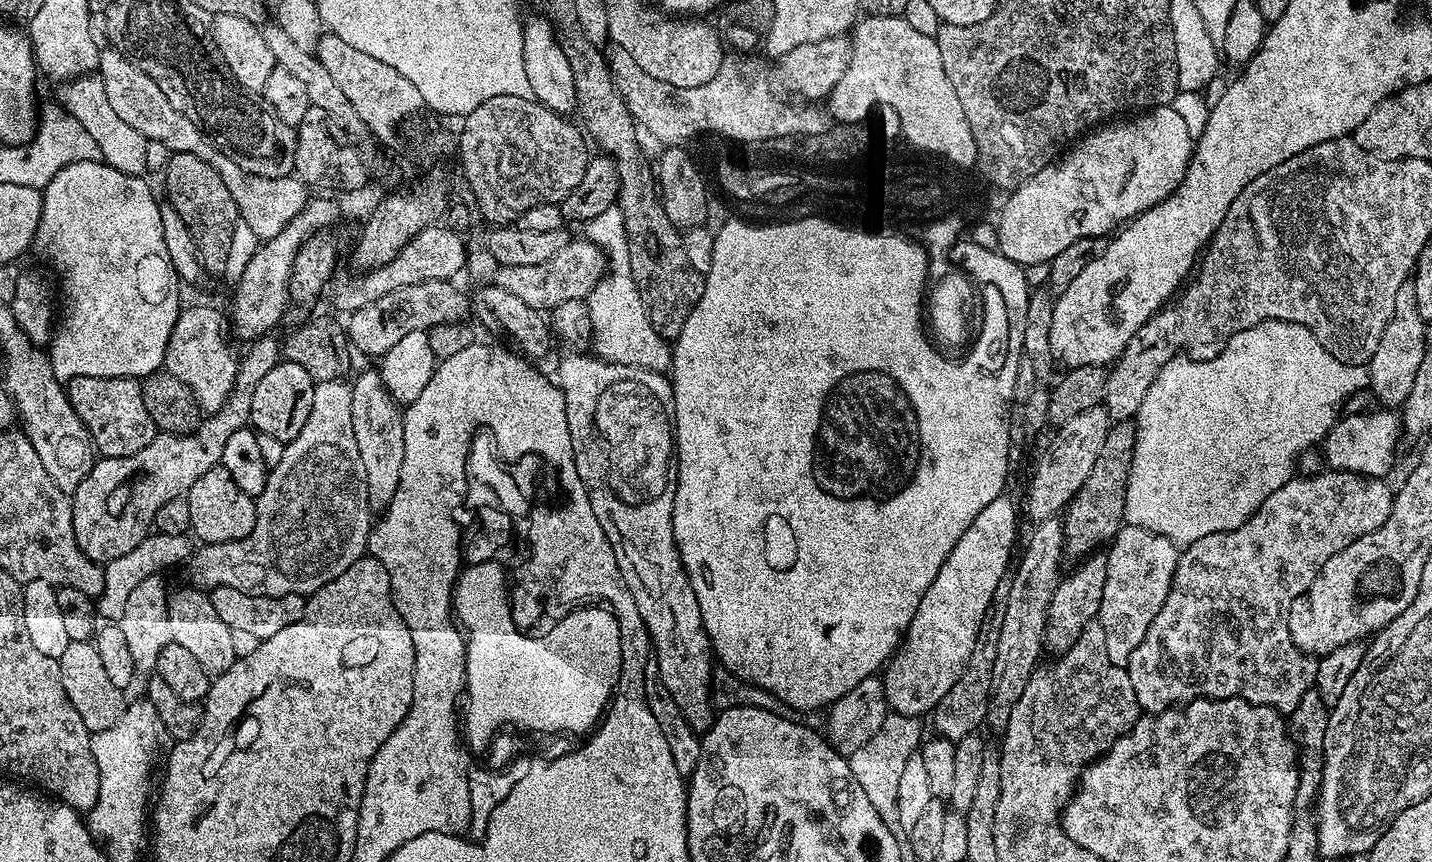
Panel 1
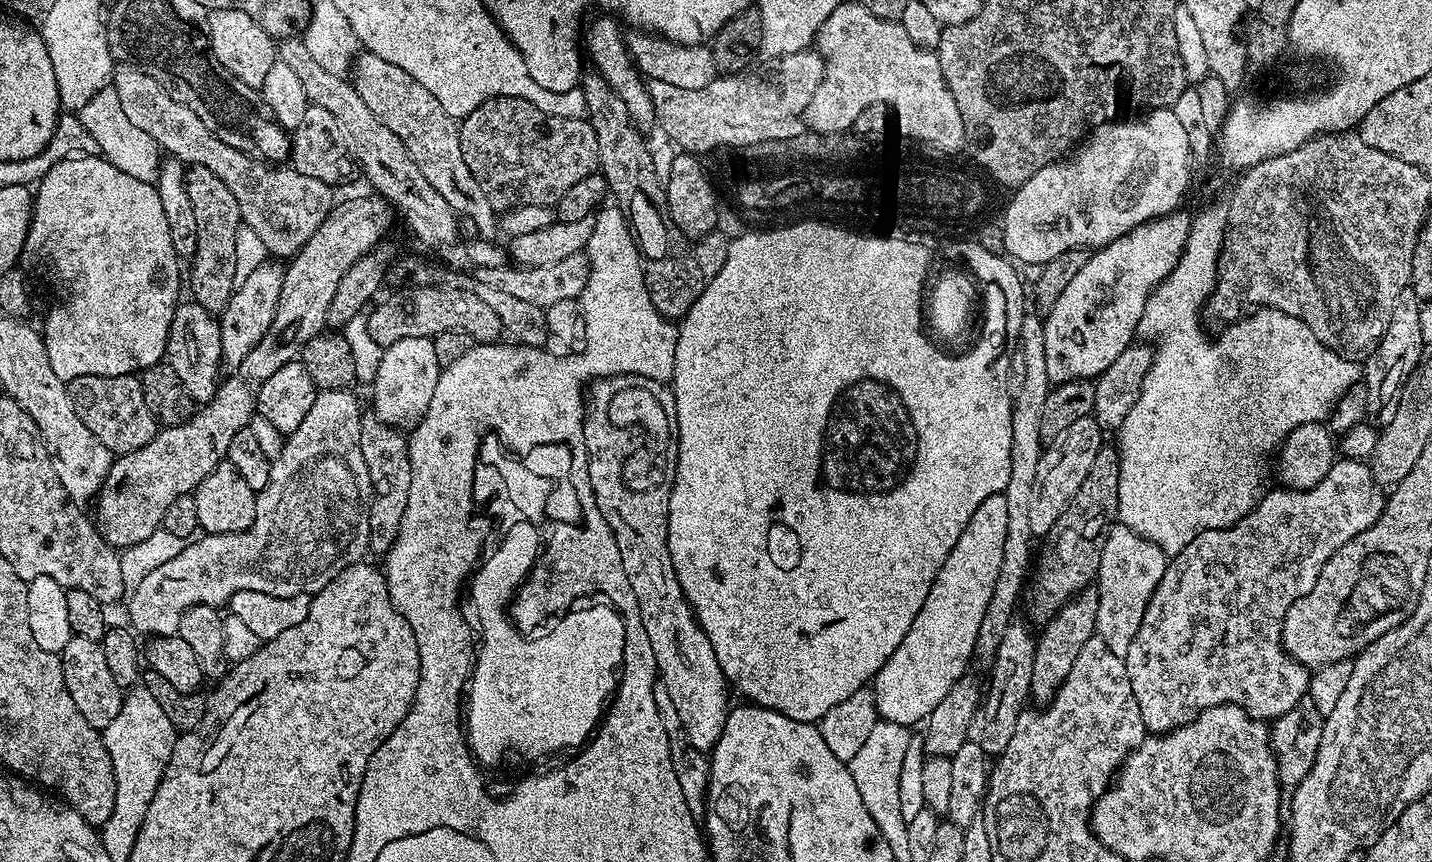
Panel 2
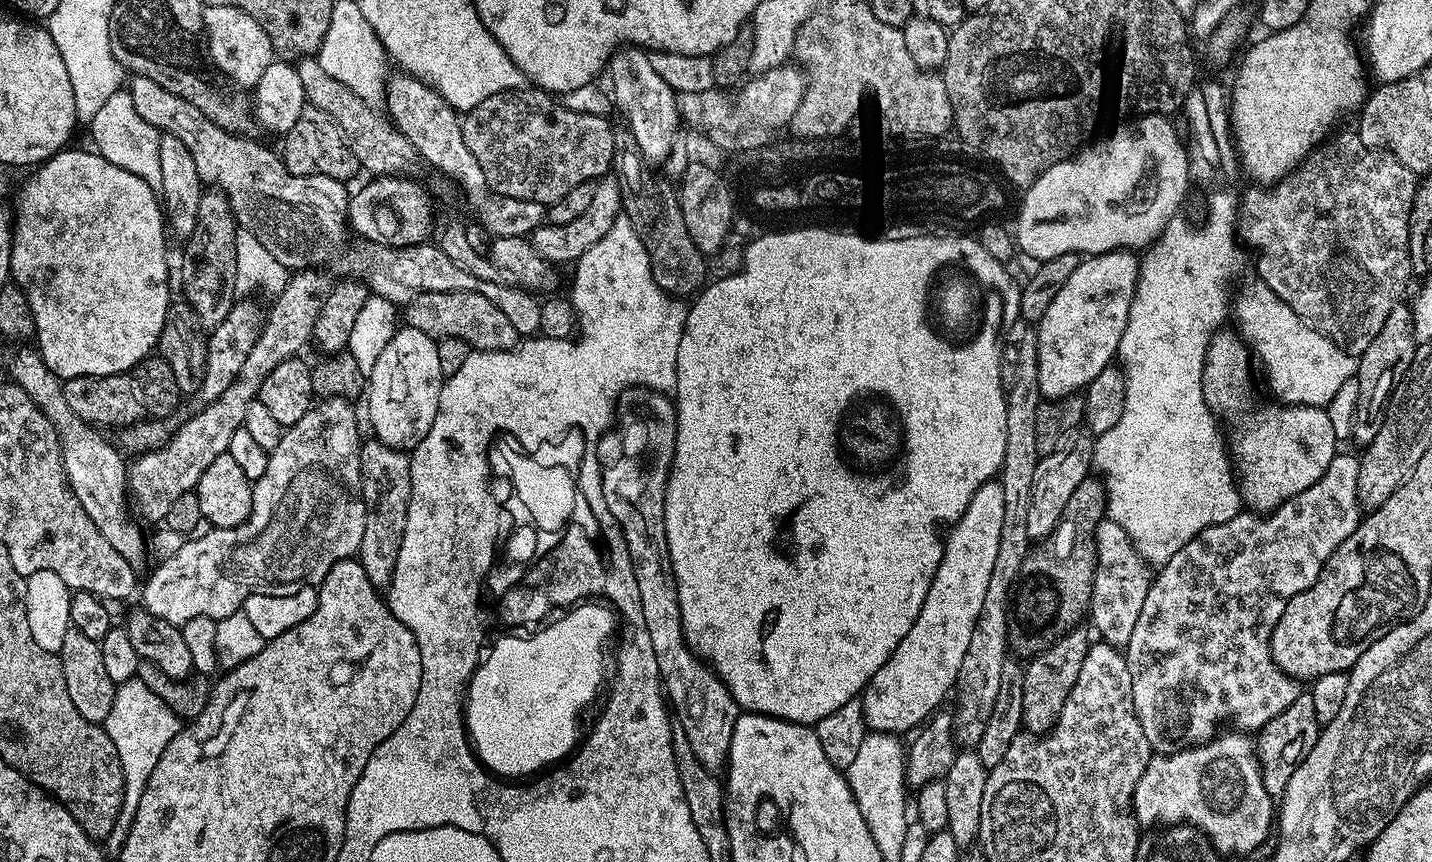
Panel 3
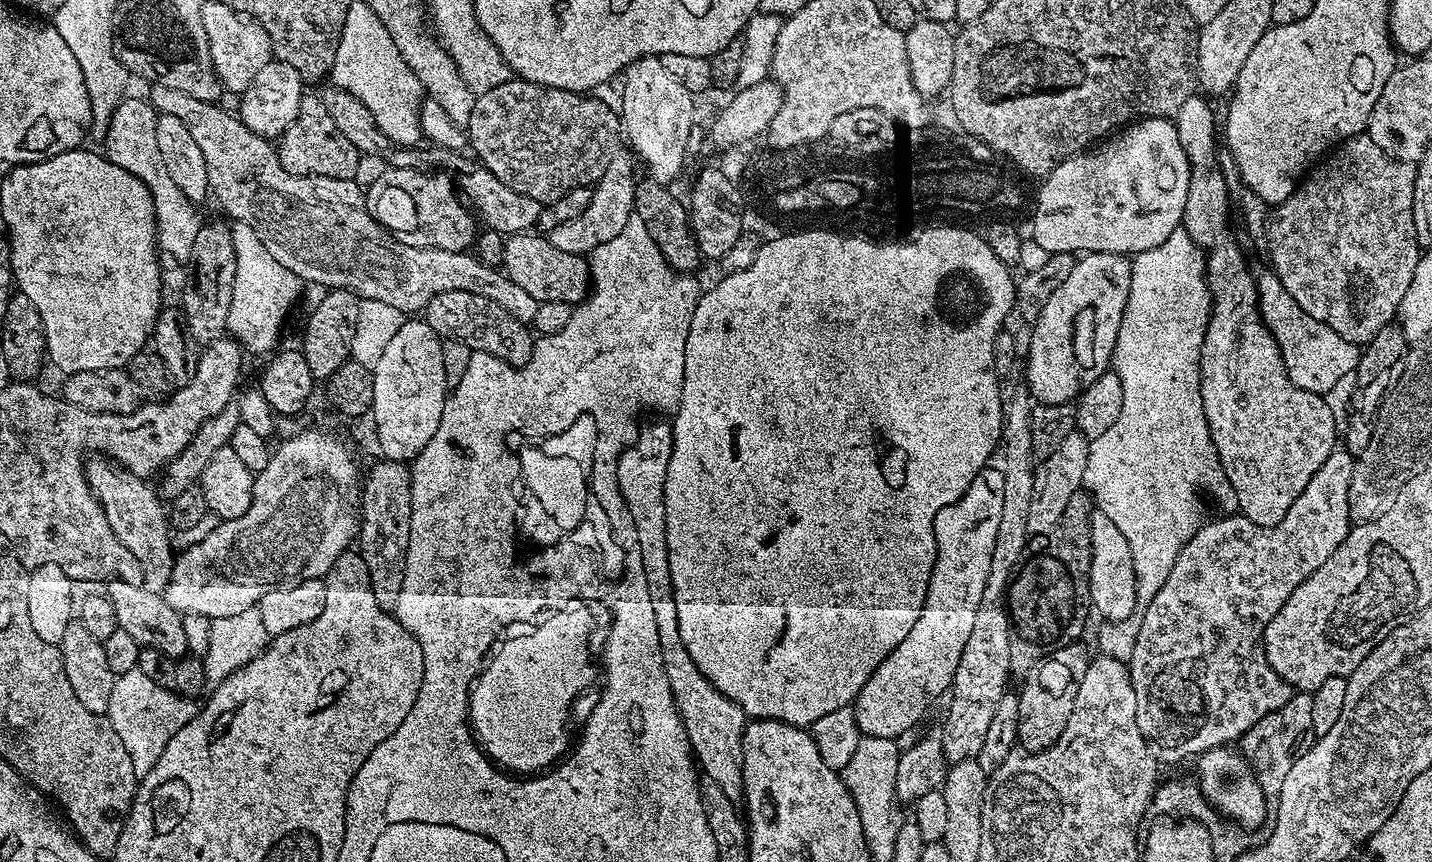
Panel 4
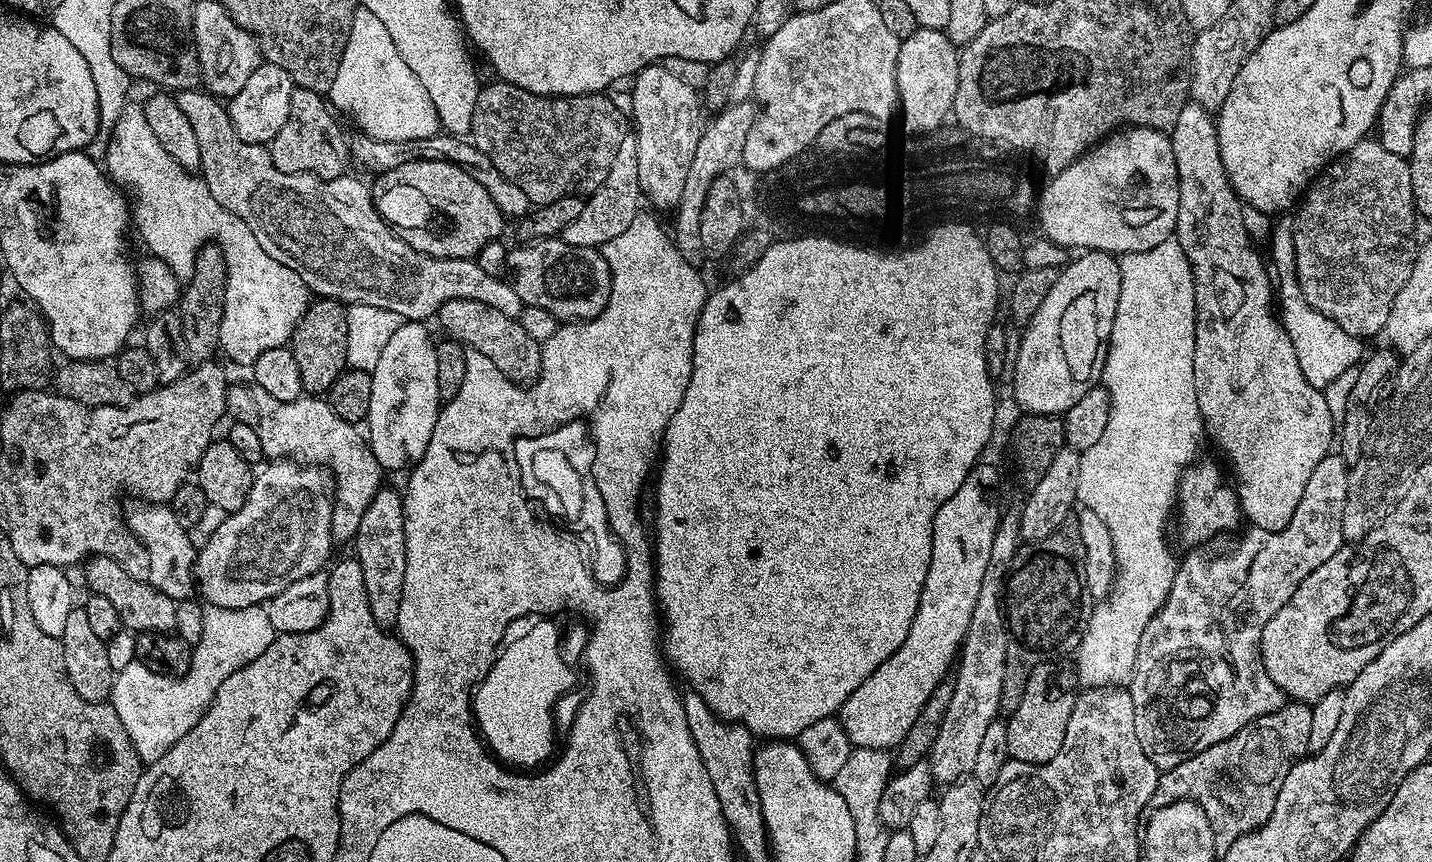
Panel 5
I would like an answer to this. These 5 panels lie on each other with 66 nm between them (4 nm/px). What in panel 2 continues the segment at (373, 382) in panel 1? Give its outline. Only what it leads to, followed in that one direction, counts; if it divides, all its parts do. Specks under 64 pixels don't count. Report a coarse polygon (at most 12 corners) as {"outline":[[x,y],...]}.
{"outline":[[360,418],[368,552],[398,538],[410,492],[408,436]]}

